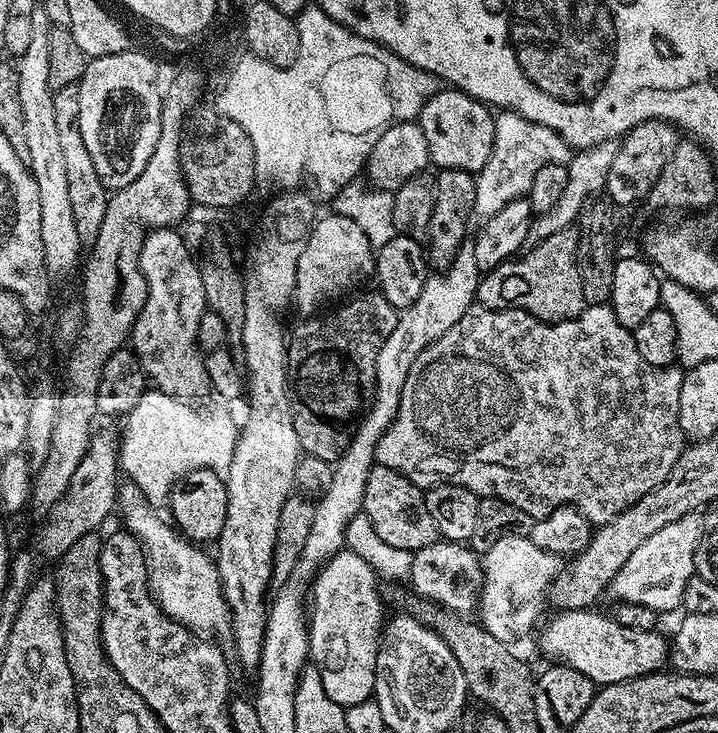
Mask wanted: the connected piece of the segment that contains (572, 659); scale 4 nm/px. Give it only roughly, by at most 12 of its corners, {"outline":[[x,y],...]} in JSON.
{"outline":[[560,610],[540,648],[603,686],[669,663],[660,630]]}

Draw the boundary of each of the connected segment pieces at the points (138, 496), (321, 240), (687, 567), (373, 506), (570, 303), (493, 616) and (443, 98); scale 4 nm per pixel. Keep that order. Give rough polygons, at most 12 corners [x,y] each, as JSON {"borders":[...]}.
{"borders":[[[129,480],[123,527],[140,541],[163,612],[197,634],[227,633],[215,561]],[[319,217],[295,274],[294,306],[325,300],[375,271],[354,220]],[[701,517],[650,534],[610,592],[657,614],[677,611],[696,571]],[[375,463],[362,509],[411,553],[441,539],[415,479]],[[575,227],[487,269],[479,307],[547,324],[586,305]],[[531,536],[483,553],[478,620],[505,642],[532,628],[561,557]],[[444,86],[418,123],[437,169],[475,174],[494,146],[489,105]]]}

